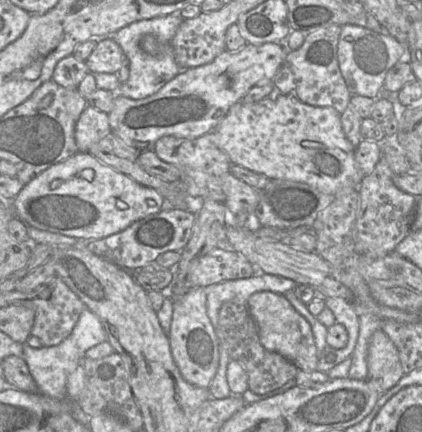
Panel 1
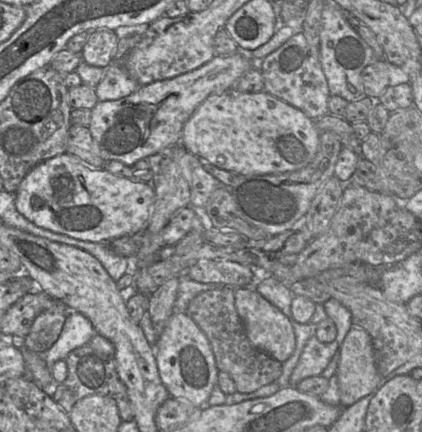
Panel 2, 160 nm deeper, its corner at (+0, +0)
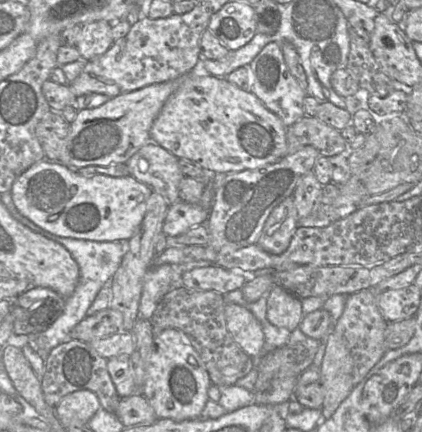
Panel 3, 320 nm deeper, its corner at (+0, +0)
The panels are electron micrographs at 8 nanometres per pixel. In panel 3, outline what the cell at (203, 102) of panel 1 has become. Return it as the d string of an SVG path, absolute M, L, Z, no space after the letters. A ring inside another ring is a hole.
M189 74L172 81L152 84L109 99L103 105L81 110L62 141L58 161L68 168L109 166L126 163L141 147L152 142L152 124L168 98L182 85Z

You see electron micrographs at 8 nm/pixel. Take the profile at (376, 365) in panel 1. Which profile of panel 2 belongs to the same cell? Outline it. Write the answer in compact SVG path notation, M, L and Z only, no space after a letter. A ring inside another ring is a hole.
M353 325L339 349L339 362L335 376L340 390L340 407L346 408L371 394L380 384L383 376L379 373L370 335L361 327Z

